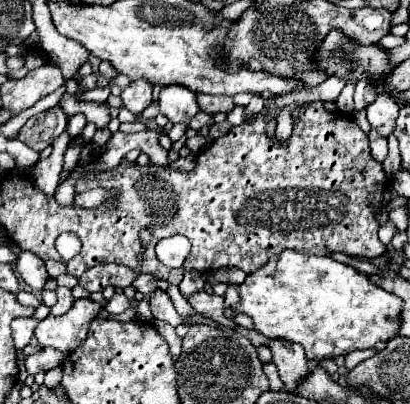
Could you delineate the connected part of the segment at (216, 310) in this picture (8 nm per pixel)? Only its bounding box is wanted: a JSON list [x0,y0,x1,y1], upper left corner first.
[188,291,224,323]

